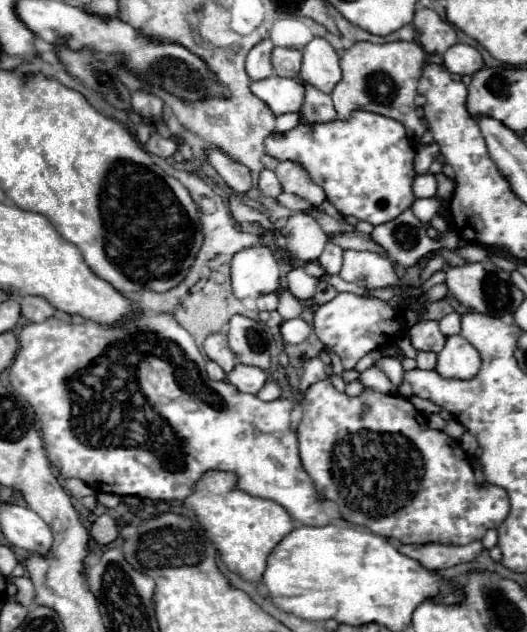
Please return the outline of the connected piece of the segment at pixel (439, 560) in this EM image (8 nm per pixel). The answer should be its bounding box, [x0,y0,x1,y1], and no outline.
[399,541,481,571]

